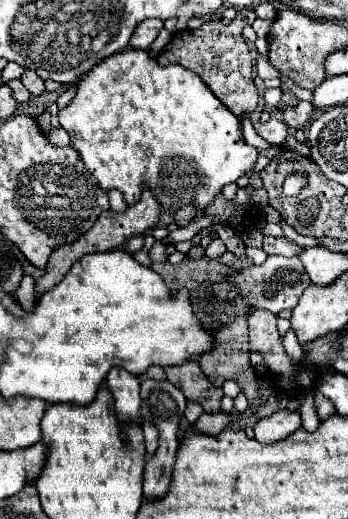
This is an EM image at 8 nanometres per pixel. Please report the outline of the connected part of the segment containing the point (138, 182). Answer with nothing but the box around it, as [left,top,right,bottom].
[59,49,259,209]

